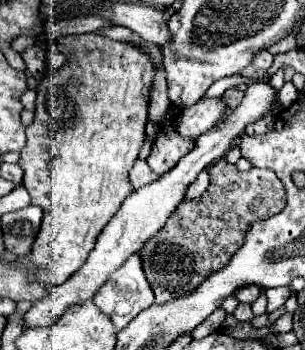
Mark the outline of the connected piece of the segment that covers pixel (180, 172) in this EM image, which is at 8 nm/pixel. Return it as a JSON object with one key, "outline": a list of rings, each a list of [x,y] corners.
{"outline":[[[249,83],[245,97],[241,101],[241,105],[229,113],[221,123],[217,123],[217,127],[211,127],[209,131],[205,131],[195,147],[181,157],[181,161],[165,175],[161,175],[157,181],[133,191],[121,205],[121,209],[113,215],[113,219],[105,225],[105,229],[101,231],[95,249],[89,253],[85,265],[73,275],[69,277],[63,285],[57,287],[49,287],[47,295],[43,299],[33,301],[31,309],[23,315],[23,327],[31,329],[31,327],[49,327],[53,321],[57,321],[67,307],[79,303],[79,301],[87,301],[93,299],[95,291],[101,287],[101,283],[105,283],[105,279],[117,271],[117,267],[121,267],[121,263],[125,263],[125,259],[129,259],[133,253],[137,253],[141,249],[141,245],[145,243],[145,239],[153,237],[163,225],[165,219],[173,213],[173,209],[185,199],[185,191],[187,187],[197,179],[197,175],[207,169],[209,165],[213,165],[213,161],[221,159],[229,149],[231,143],[235,141],[237,135],[241,135],[241,131],[245,131],[245,127],[253,121],[257,121],[259,117],[263,117],[265,113],[279,113],[277,109],[273,109],[273,101],[277,99],[277,93],[273,91],[273,87],[269,83]]]}

